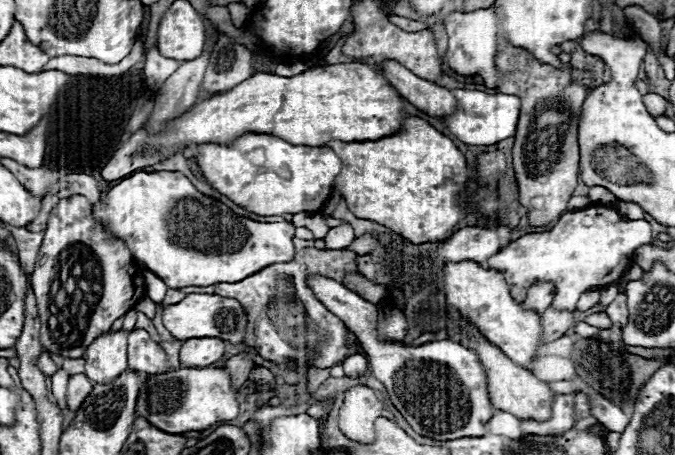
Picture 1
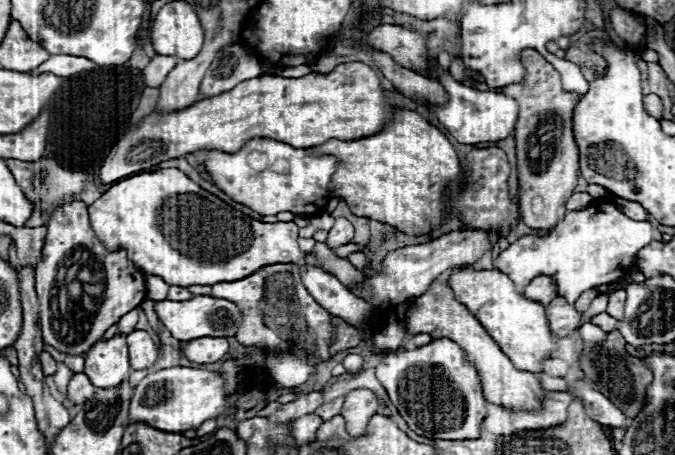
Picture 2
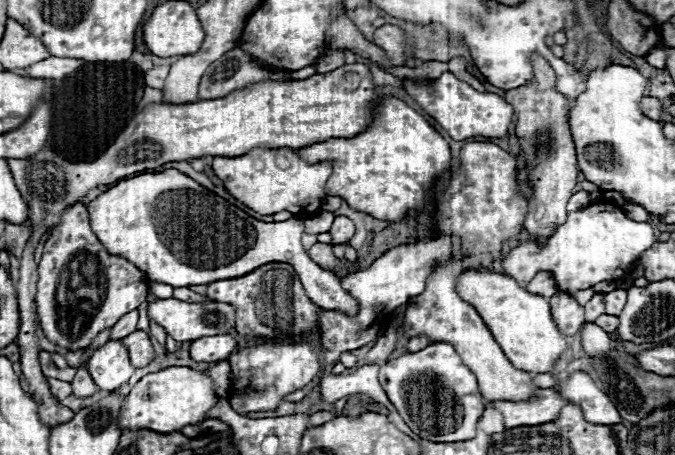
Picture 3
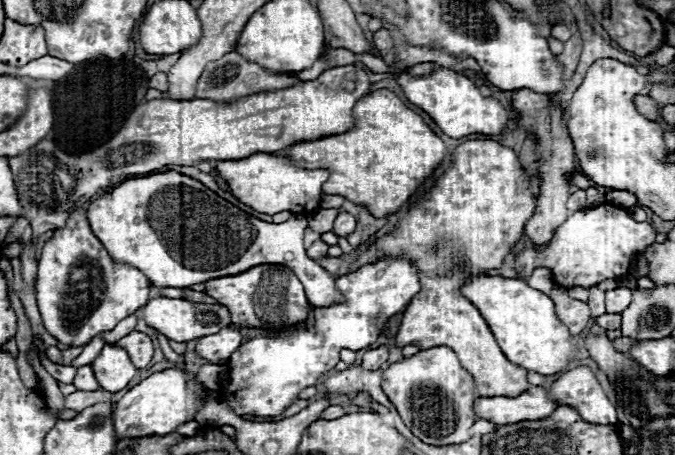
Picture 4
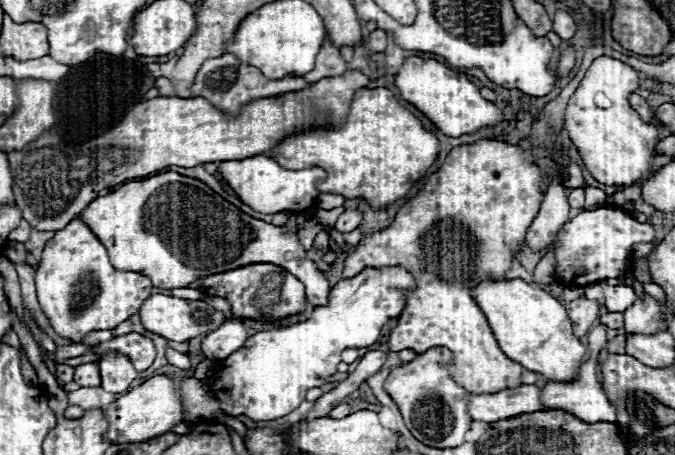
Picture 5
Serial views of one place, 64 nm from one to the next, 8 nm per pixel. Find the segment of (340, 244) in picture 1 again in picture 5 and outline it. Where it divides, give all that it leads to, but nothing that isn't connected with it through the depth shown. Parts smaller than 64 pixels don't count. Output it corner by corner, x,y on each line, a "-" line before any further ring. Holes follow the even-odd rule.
346,210
346,212
342,212
340,218
336,220
336,226
334,226
334,228
336,228
338,232
342,232
342,234
344,234
344,232
352,232
354,228
360,226
360,220
362,220
362,218
360,218
360,212
358,212
358,210

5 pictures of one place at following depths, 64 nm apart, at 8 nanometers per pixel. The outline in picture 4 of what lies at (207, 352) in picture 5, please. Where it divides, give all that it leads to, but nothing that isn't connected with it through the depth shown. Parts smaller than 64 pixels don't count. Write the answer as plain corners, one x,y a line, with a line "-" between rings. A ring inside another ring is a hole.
224,328
218,334
202,336
196,344
196,354
206,358
210,364
226,364
232,352
242,344
240,328

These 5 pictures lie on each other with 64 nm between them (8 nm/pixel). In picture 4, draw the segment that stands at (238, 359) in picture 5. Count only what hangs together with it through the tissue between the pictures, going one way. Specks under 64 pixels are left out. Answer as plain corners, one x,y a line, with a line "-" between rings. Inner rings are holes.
398,256
340,276
336,286
346,300
328,308
316,308
314,326
300,326
280,336
252,338
230,356
228,386
224,384
220,394
234,412
240,416
278,416
296,400
300,390
314,386
320,374
334,370
342,348
360,350
374,344
386,320
404,310
412,296
420,292
420,276
410,258

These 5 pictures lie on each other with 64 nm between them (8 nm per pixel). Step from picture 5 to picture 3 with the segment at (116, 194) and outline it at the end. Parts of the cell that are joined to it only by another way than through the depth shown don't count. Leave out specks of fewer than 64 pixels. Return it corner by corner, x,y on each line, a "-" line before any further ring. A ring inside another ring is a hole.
174,168
120,180
92,200
88,212
94,234
106,250
126,256
154,282
174,288
198,286
238,278
270,262
284,262
294,266
306,294
322,310
336,310
348,316
356,316
360,310
358,302
340,286
340,278
320,268
304,252
300,242
302,220
260,222

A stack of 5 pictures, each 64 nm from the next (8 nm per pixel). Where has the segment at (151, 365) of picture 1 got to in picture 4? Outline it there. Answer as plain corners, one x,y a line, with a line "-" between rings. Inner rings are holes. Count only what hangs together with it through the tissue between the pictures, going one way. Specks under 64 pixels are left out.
130,332
128,336
124,336
122,340
116,342
116,346
124,348
132,360
132,364
136,368
146,368
152,360
152,354
154,354
154,346
152,346
152,340
142,334
142,332

